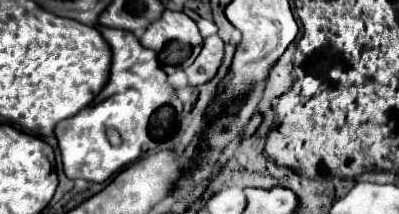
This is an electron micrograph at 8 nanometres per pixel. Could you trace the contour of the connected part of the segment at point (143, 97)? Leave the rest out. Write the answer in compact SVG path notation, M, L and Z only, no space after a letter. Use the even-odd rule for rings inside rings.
M100 24L96 28L112 48L110 78L100 90L98 98L94 98L76 116L62 120L54 128L54 136L58 140L64 172L68 178L104 182L178 132L182 102L176 96L176 90L168 84L164 70L160 70L156 54L140 46L140 40L132 32L112 30ZM108 128L114 128L122 136L120 146L112 146L108 142Z

